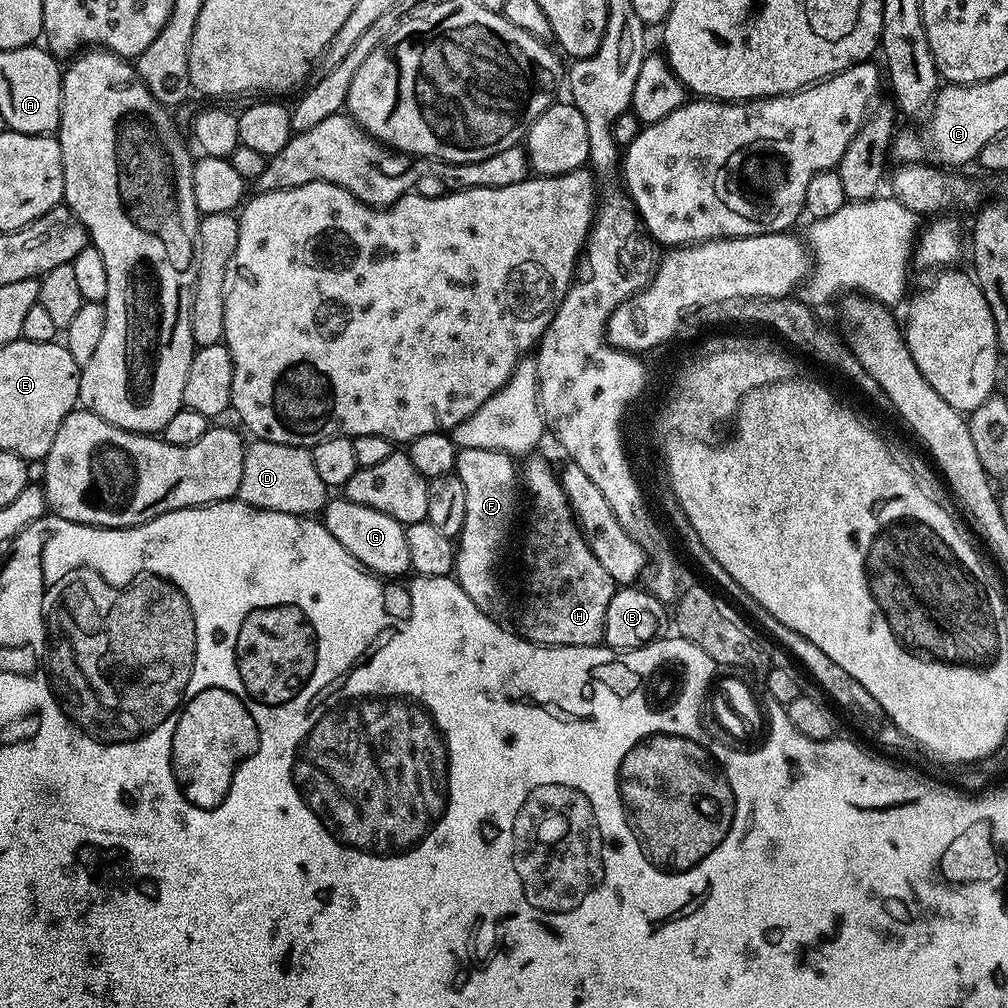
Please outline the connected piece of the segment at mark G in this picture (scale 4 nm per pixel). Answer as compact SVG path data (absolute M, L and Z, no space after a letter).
M332 498L322 509L322 523L363 568L375 572L377 576L400 578L411 569L410 546L406 546L405 525L390 518L390 514L382 514L382 510L370 510L370 506L358 506L358 502Z

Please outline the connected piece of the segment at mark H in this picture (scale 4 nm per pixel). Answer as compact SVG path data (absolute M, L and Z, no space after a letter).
M532 454L523 461L522 464L522 488L528 491L528 496L532 499L532 513L528 516L528 537L524 540L524 564L528 567L528 577L524 580L524 597L520 600L520 628L519 635L526 640L533 640L535 644L549 644L550 646L594 646L600 644L604 638L604 627L606 626L606 606L610 606L610 598L617 590L617 583L606 574L602 562L594 556L588 545L588 539L584 537L584 529L580 527L577 516L572 512L572 507L568 501L568 495L564 493L563 486L560 485L560 477L557 469L552 469L552 464L548 460L543 460L540 454Z

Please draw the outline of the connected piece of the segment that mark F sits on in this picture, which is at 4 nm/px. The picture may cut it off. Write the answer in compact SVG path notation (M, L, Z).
M462 448L456 453L454 474L462 478L462 486L466 486L466 522L462 522L462 530L455 545L454 578L479 608L488 610L500 596L496 567L504 556L504 547L508 544L508 535L516 520L518 464L505 452Z

